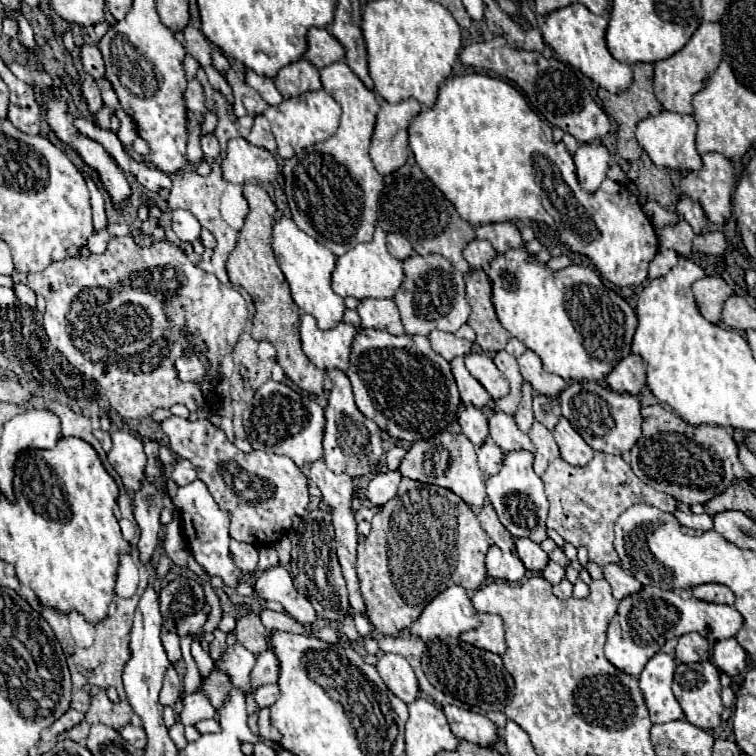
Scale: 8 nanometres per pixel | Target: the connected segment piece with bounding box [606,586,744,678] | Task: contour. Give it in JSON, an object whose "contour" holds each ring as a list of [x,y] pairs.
{"contour":[[[646,586],[642,592],[624,598],[618,606],[616,616],[610,620],[608,640],[606,640],[606,658],[618,670],[638,678],[646,662],[662,650],[666,640],[678,638],[688,632],[698,632],[708,642],[716,642],[722,638],[736,636],[742,624],[744,624],[742,614],[732,606],[702,602],[696,598],[682,600],[674,592],[664,592],[660,588]]]}

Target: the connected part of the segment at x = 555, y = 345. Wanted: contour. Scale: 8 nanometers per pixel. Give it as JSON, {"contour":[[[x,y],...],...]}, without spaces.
{"contour":[[[524,248],[508,250],[504,254],[498,254],[490,264],[488,276],[492,280],[492,300],[500,324],[526,348],[540,356],[546,372],[554,372],[564,380],[578,382],[604,380],[612,372],[614,364],[630,354],[632,336],[638,324],[636,312],[624,298],[620,298],[616,292],[602,284],[596,270],[570,264],[564,270],[552,272],[544,264],[528,262],[530,256],[532,254],[528,254]]]}

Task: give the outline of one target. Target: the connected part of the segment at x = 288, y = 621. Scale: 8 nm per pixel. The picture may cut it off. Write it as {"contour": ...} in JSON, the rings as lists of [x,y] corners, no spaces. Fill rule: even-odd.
{"contour":[[[262,610],[260,620],[266,628],[272,628],[272,630],[284,630],[284,632],[292,632],[292,634],[310,634],[312,632],[308,626],[302,626],[288,614],[280,614],[280,612],[272,612],[272,610]]]}

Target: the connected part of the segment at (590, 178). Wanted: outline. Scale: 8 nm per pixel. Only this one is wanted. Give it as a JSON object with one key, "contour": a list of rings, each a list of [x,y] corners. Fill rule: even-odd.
{"contour":[[[600,142],[580,144],[574,154],[574,164],[576,164],[580,186],[586,192],[594,192],[600,188],[610,168],[610,152]]]}

